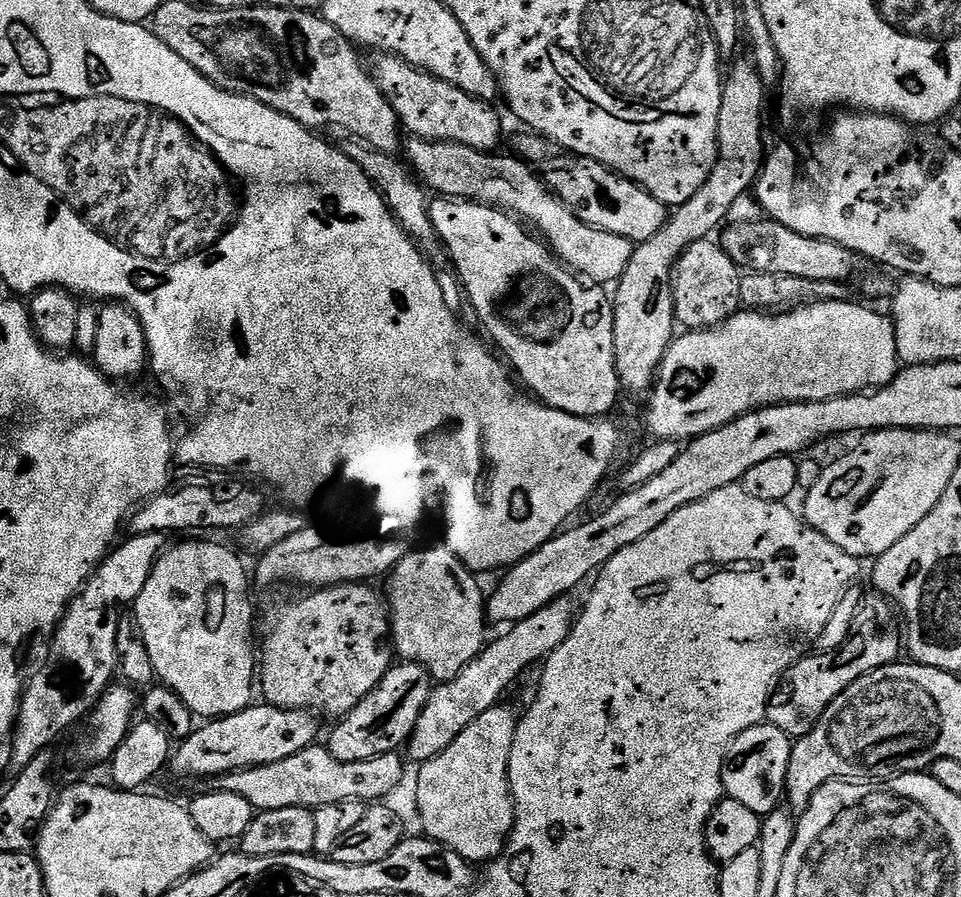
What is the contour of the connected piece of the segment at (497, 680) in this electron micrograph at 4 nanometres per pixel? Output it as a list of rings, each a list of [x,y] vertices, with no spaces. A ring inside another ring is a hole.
[[[571,595],[560,596],[554,602],[550,602],[542,610],[538,610],[530,618],[519,620],[511,625],[508,632],[501,640],[496,640],[487,645],[479,656],[474,658],[458,674],[458,678],[437,683],[430,694],[430,702],[426,704],[426,710],[422,710],[422,718],[418,718],[418,726],[414,726],[412,737],[408,739],[406,752],[423,762],[442,754],[470,726],[472,720],[476,720],[486,710],[497,707],[501,703],[500,695],[527,670],[531,664],[539,665],[548,659],[549,654],[558,650],[562,642],[570,634],[570,630],[576,625],[578,604],[572,601]]]

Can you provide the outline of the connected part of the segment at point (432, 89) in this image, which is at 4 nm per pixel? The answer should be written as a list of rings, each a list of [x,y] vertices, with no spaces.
[[[385,59],[378,71],[380,88],[394,106],[405,133],[421,140],[445,140],[470,146],[479,152],[492,152],[500,144],[500,116],[487,100],[479,100],[437,76],[412,64]]]

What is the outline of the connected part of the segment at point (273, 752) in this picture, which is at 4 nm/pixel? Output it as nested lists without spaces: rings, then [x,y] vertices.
[[[256,702],[241,712],[229,716],[209,719],[197,727],[185,740],[175,745],[170,764],[180,776],[209,776],[215,778],[237,772],[243,768],[266,766],[270,762],[282,762],[282,758],[290,758],[290,754],[298,754],[302,750],[313,747],[320,736],[320,724],[317,713],[306,708],[279,708],[267,702]]]

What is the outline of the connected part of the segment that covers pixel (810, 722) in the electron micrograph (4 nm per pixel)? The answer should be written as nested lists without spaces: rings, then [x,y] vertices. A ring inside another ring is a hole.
[[[871,595],[861,599],[858,614],[854,614],[854,626],[850,626],[848,641],[841,648],[835,652],[817,651],[816,656],[805,654],[797,664],[784,672],[780,685],[772,690],[767,723],[778,726],[778,730],[793,738],[810,734],[834,698],[858,682],[860,676],[873,672],[875,668],[897,663],[899,656],[896,655],[902,652],[902,632],[896,629],[897,613],[887,596]]]

